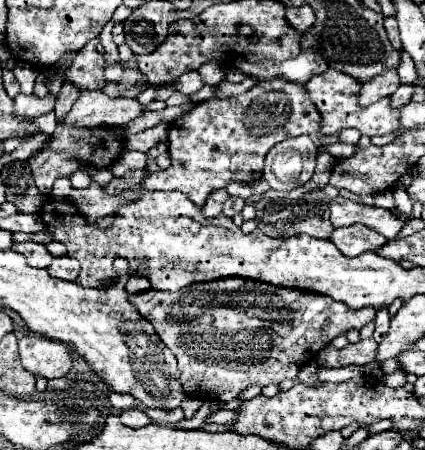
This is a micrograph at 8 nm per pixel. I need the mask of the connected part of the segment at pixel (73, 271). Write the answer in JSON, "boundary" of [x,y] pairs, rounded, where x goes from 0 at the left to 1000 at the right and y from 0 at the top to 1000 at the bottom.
{"boundary":[[[141,569],[141,573],[127,573],[113,604],[141,622],[179,622],[188,604],[188,582],[165,569]]]}

